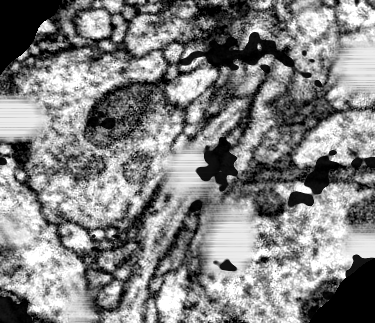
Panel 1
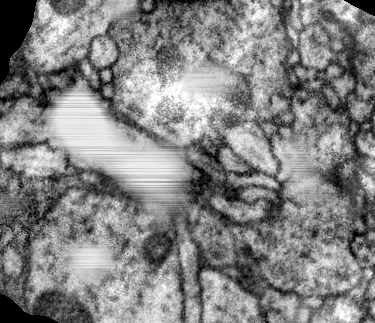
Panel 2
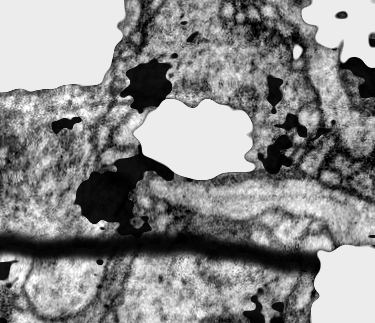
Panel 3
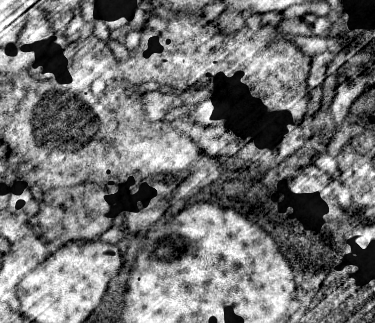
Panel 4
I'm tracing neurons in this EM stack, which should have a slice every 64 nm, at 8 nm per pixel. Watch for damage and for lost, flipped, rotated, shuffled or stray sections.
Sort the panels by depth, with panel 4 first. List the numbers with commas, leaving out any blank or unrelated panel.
4, 3, 2, 1

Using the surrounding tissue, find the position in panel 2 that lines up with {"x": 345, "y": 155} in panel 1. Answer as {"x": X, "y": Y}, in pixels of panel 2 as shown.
{"x": 214, "y": 317}

